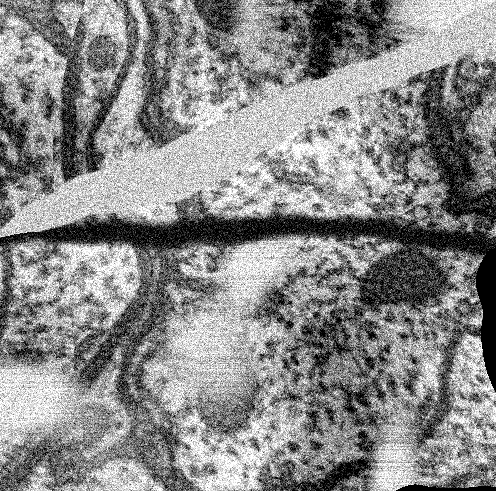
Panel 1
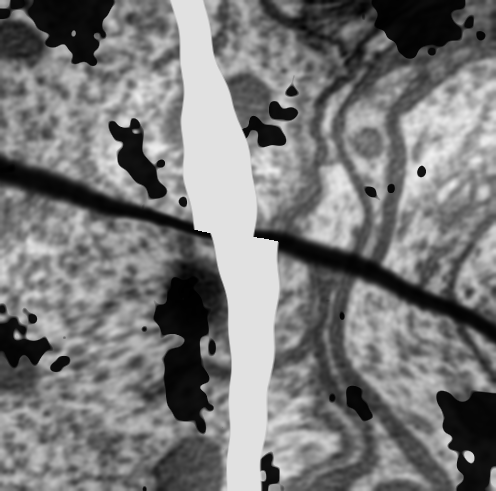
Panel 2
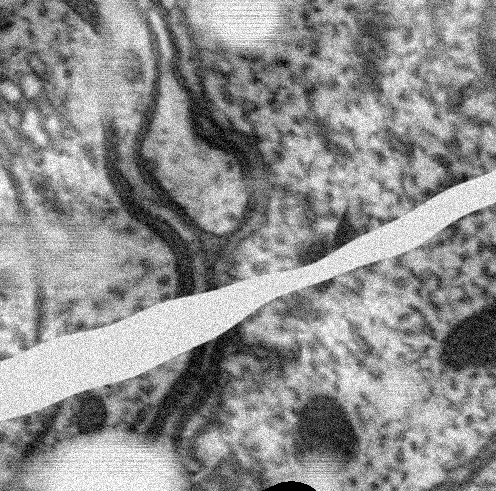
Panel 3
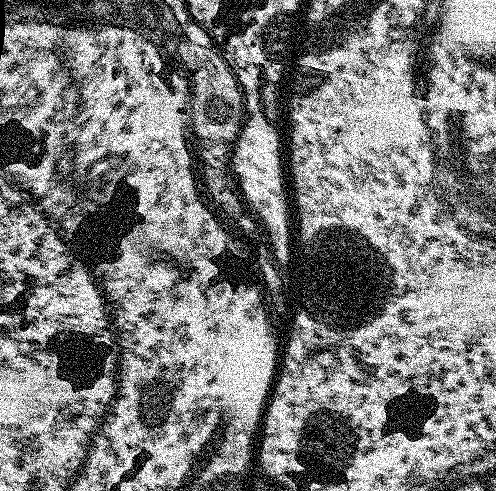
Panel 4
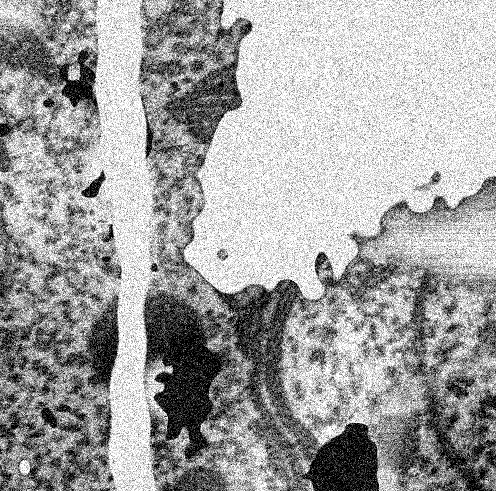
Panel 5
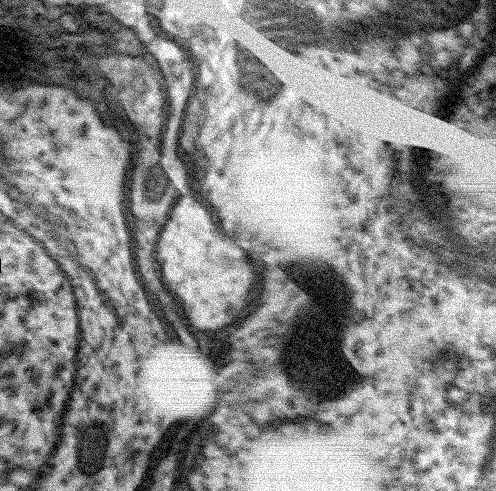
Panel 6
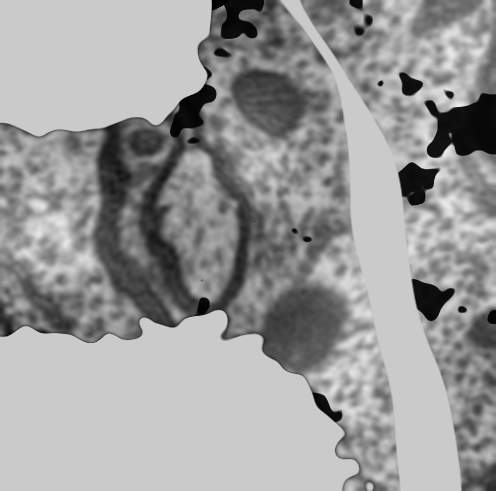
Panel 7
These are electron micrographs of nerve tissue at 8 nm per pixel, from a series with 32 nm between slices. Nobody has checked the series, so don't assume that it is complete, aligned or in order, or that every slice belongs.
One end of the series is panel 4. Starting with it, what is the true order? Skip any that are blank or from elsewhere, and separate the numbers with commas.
4, 6, 5, 7, 2, 1, 3

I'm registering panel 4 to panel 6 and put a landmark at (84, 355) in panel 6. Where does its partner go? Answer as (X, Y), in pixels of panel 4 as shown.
(126, 323)

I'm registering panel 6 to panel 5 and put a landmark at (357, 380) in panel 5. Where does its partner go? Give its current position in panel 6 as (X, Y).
(122, 392)

